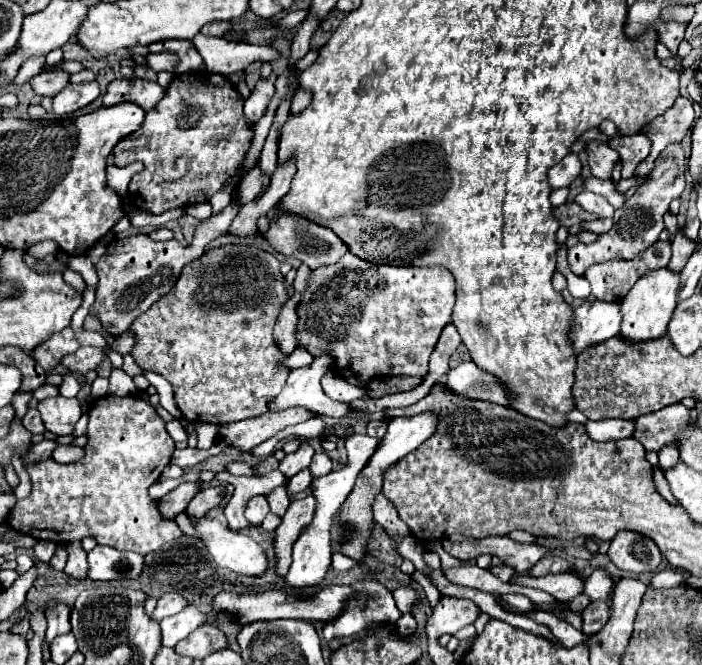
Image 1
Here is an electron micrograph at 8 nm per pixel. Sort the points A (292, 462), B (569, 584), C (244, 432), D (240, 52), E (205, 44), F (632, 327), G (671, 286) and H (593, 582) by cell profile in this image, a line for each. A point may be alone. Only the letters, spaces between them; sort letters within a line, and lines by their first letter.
A
B
C
D E
F G
H

